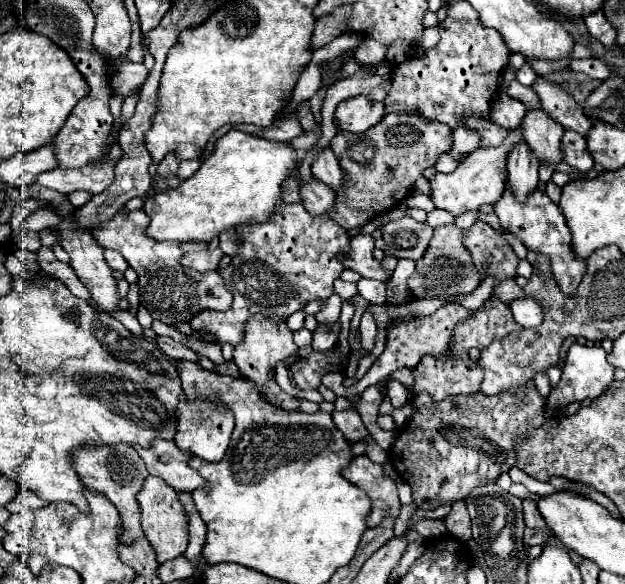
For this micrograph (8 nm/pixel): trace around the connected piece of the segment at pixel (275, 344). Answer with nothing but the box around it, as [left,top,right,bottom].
[234,315,320,413]

